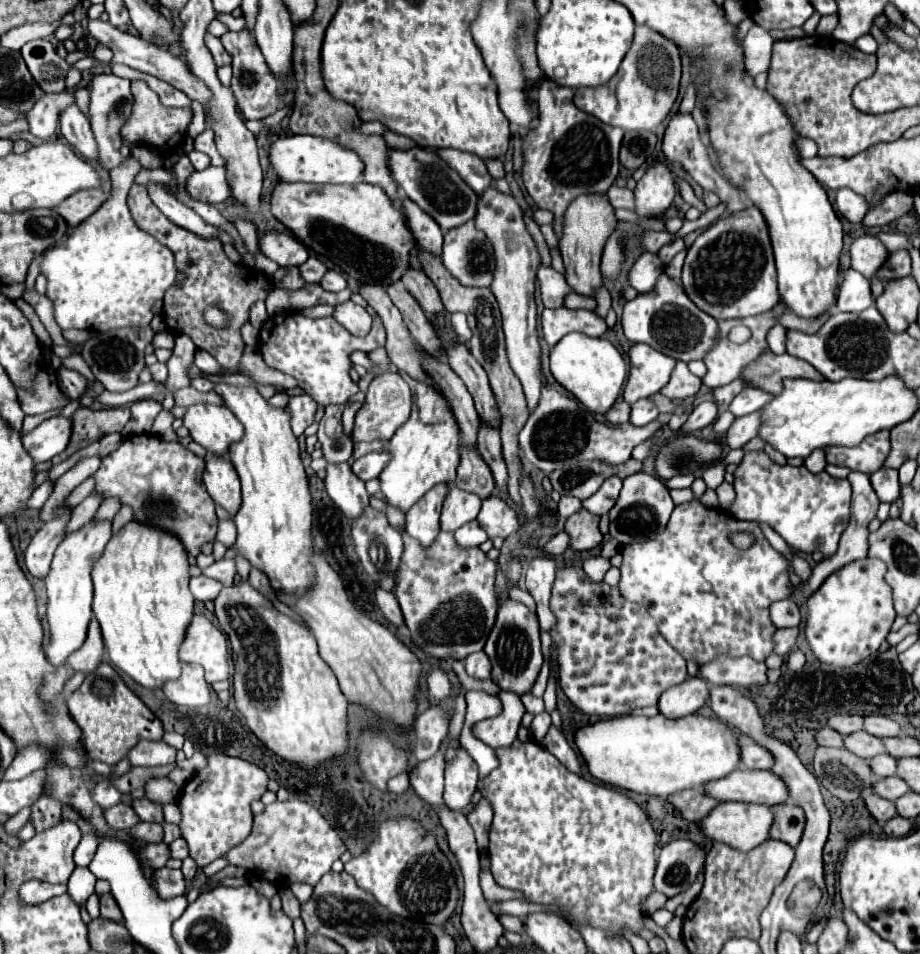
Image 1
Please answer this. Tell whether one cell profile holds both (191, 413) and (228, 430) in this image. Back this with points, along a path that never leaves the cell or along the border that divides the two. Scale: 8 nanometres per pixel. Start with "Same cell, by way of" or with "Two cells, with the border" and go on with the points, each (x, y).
Same cell, by way of (210, 419)

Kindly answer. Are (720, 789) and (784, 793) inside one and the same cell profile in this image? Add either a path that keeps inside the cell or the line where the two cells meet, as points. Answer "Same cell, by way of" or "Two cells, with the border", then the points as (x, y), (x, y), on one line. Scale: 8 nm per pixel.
Same cell, by way of (753, 780)

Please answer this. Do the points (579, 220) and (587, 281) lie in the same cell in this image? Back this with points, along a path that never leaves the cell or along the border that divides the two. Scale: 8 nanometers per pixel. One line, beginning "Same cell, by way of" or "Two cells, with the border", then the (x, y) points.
Same cell, by way of (579, 251)

